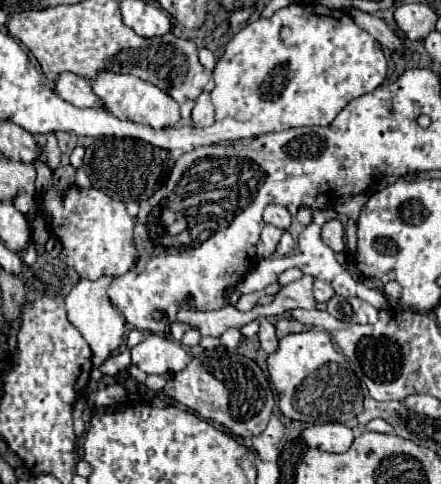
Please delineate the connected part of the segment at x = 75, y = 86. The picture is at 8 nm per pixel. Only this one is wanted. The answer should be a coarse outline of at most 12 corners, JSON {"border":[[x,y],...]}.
{"border":[[62,74],[56,92],[76,108],[106,108],[86,78]]}

